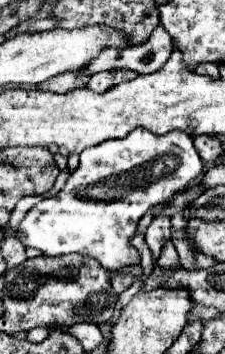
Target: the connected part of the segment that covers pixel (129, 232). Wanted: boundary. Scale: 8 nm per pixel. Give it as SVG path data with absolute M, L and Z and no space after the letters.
M137 129L125 139L99 143L79 155L79 167L73 171L65 187L55 197L45 197L33 205L25 219L17 227L17 237L25 247L35 247L43 255L67 255L79 253L97 259L105 269L117 271L123 267L137 265L141 261L139 251L131 245L131 237L137 233L139 219L155 205L167 205L173 195L185 191L189 183L203 171L203 161L193 145L193 139L181 131L167 135L153 135L151 131Z

